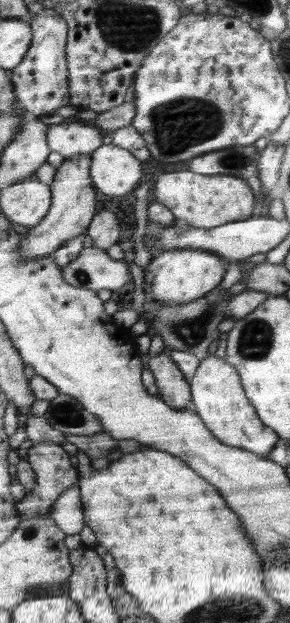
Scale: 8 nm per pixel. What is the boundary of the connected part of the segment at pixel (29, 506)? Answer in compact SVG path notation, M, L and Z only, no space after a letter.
M44 442L38 445L33 444L29 448L27 460L31 462L38 473L39 482L30 494L26 494L21 500L16 501L16 508L18 508L23 521L24 519L52 516L54 505L62 494L68 491L72 485L80 482L80 472L70 460L72 454L67 452L64 447L62 444Z

